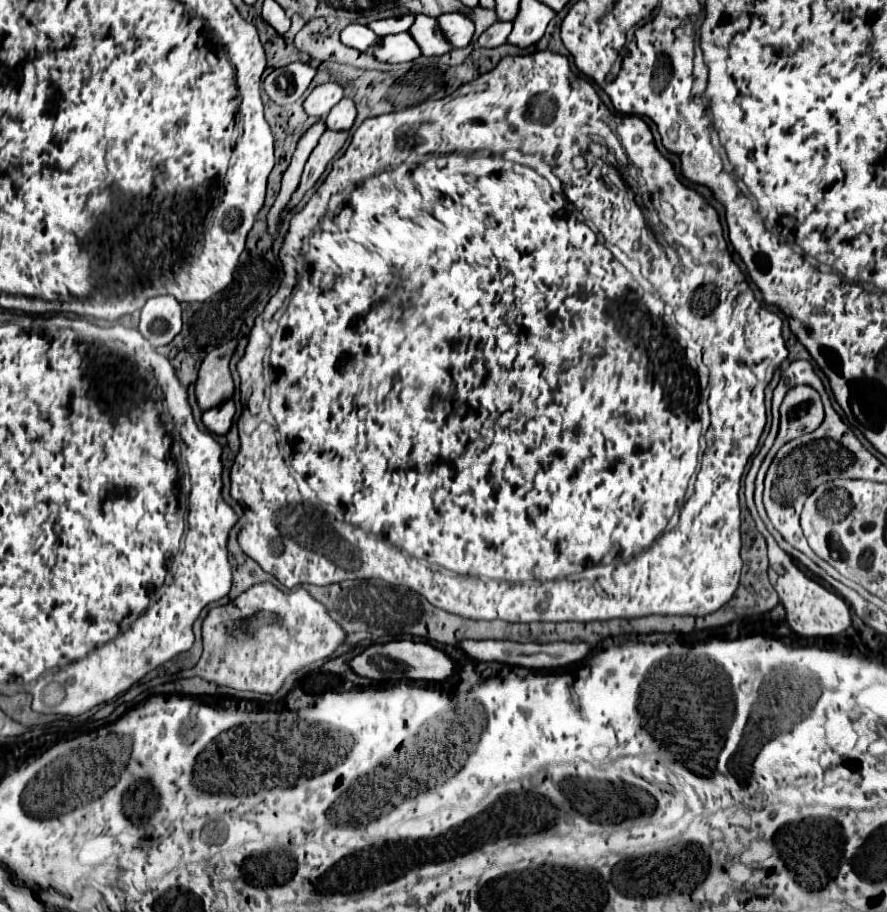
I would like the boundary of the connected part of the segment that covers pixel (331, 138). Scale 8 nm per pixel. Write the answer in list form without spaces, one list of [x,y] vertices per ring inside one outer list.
[[[326,130],[318,142],[318,146],[312,150],[306,166],[304,166],[304,174],[302,174],[302,180],[300,180],[300,186],[298,190],[292,194],[292,200],[288,202],[288,206],[284,208],[282,216],[316,184],[316,180],[322,176],[322,172],[326,170],[328,162],[336,156],[336,152],[344,146],[348,138],[348,132],[346,130]]]

